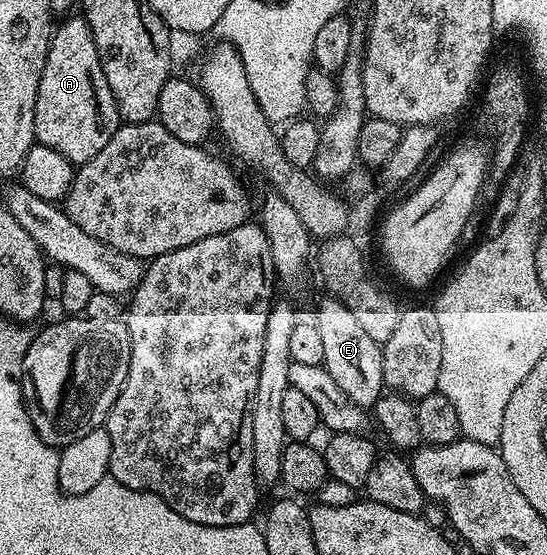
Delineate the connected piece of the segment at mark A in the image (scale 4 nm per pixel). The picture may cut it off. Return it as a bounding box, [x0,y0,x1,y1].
[34,17,120,164]

